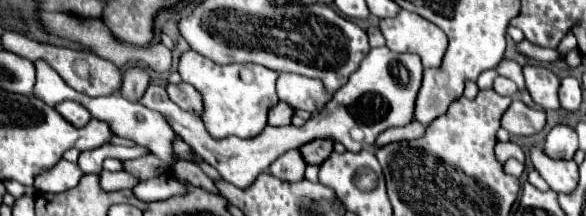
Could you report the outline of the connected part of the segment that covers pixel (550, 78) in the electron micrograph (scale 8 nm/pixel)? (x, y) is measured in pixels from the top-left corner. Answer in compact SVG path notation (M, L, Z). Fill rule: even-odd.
M526 65L524 67L526 89L532 95L532 101L542 109L560 109L558 87L560 79L546 67Z

